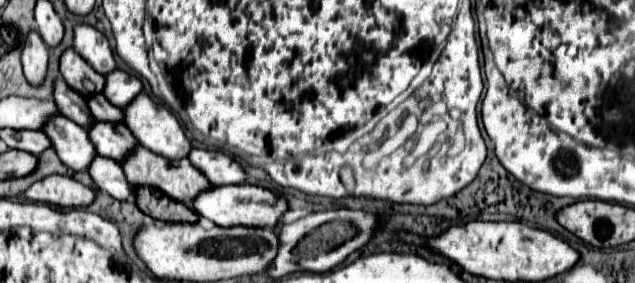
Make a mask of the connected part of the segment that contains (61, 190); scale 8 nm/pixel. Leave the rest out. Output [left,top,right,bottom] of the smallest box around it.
[22,175,94,207]

